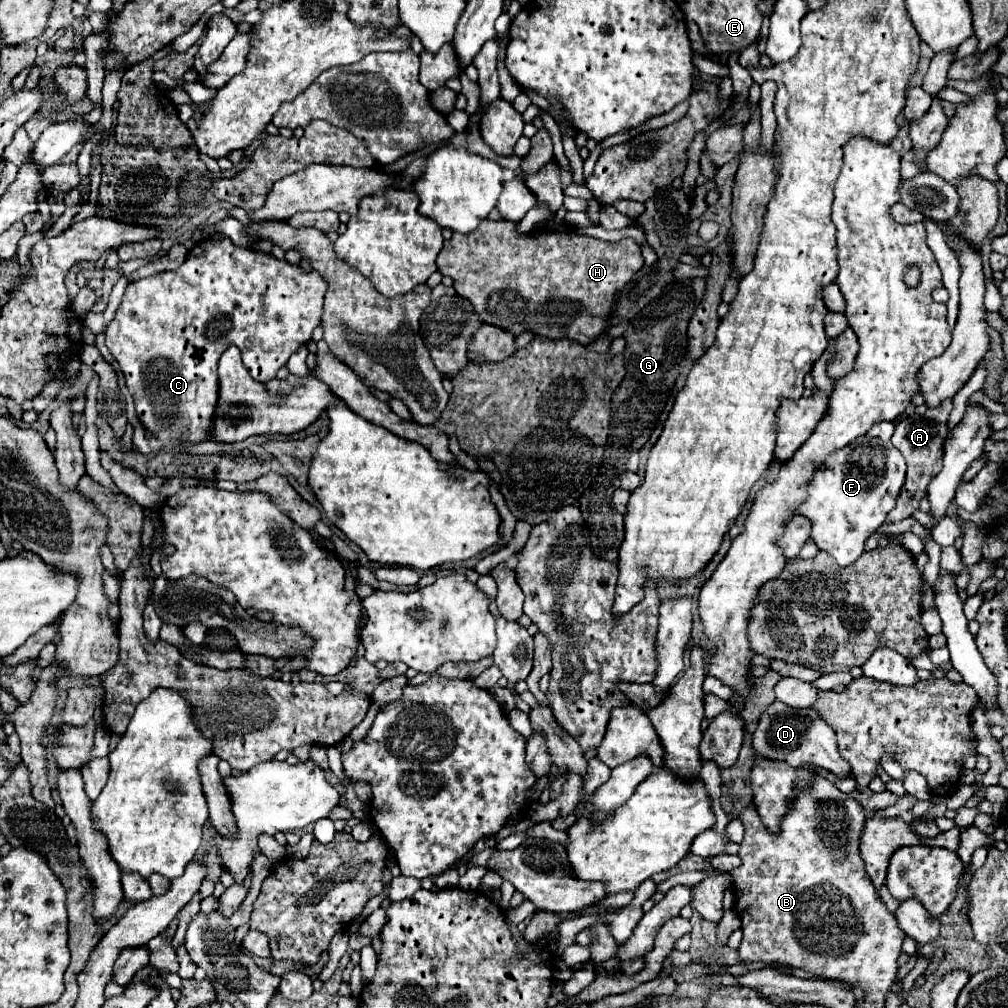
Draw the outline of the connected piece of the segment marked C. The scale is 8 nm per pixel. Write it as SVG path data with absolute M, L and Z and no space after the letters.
M227 237L221 241L199 241L175 271L163 271L129 283L115 319L105 331L105 339L123 371L145 433L153 435L165 451L179 449L183 443L207 441L219 399L217 361L221 353L229 345L237 345L251 377L271 381L291 353L311 341L311 331L321 323L325 291L327 283L317 271L305 273L301 267L279 261L273 255L237 247Z

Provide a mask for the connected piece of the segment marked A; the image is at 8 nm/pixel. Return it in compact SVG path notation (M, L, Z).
M949 399L943 401L935 409L927 409L923 415L909 415L897 423L891 441L895 443L895 447L903 453L903 457L907 461L907 481L903 485L899 499L897 499L895 509L891 511L891 515L887 515L889 523L911 517L911 513L915 509L919 509L919 501L927 495L927 483L939 471L941 459L943 459L943 443L945 443L945 435L949 431L947 429L947 411L951 411Z

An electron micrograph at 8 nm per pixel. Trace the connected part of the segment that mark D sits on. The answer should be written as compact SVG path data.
M781 701L771 703L757 725L757 731L753 733L753 753L755 757L771 759L771 761L785 761L791 767L815 767L831 771L837 777L851 777L851 765L839 755L837 743L835 743L835 731L815 715L811 709L795 709Z

